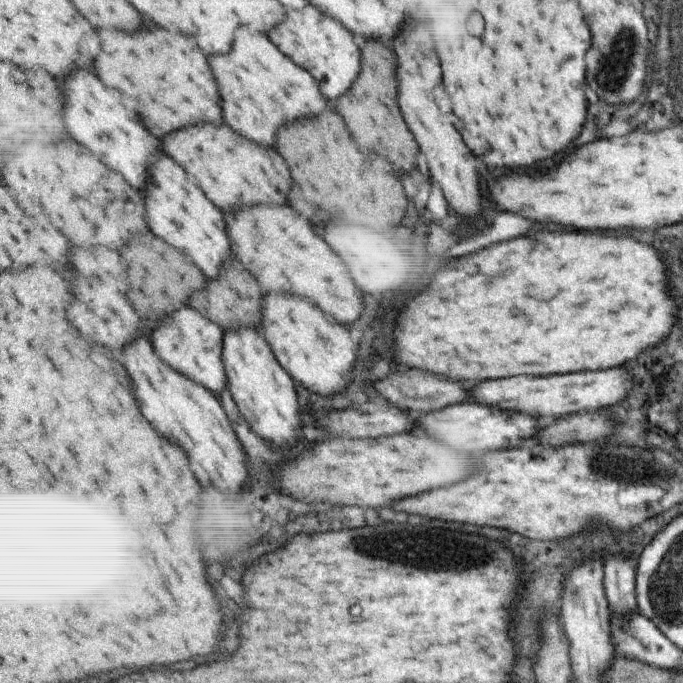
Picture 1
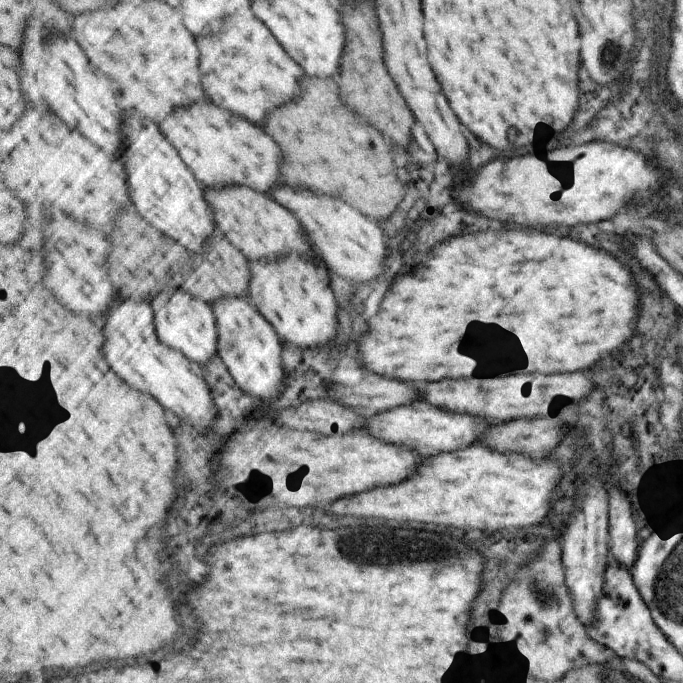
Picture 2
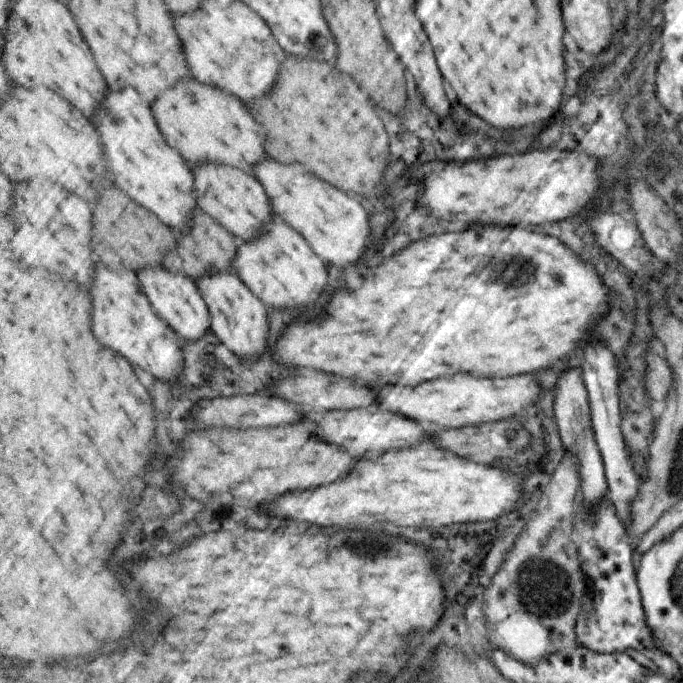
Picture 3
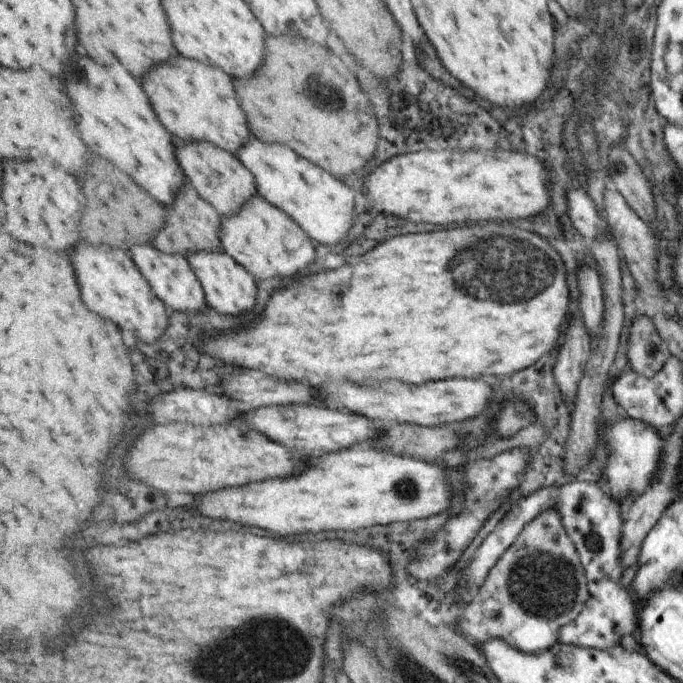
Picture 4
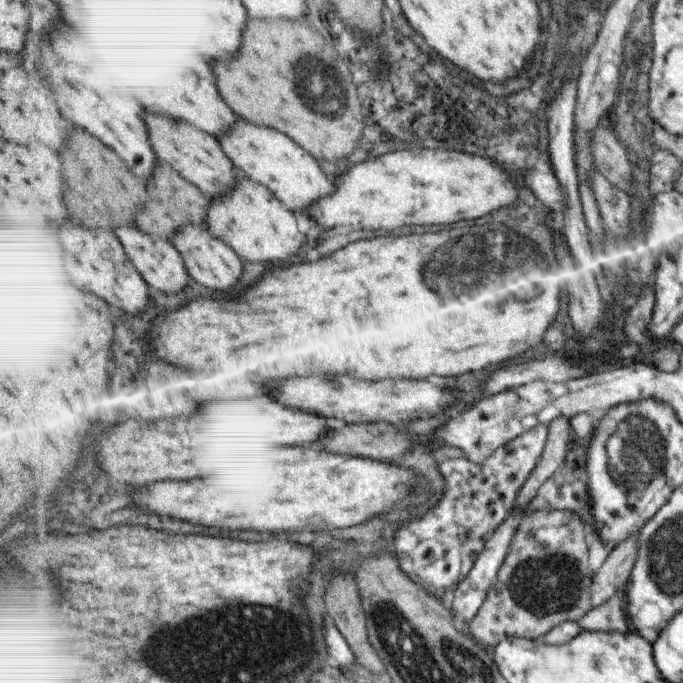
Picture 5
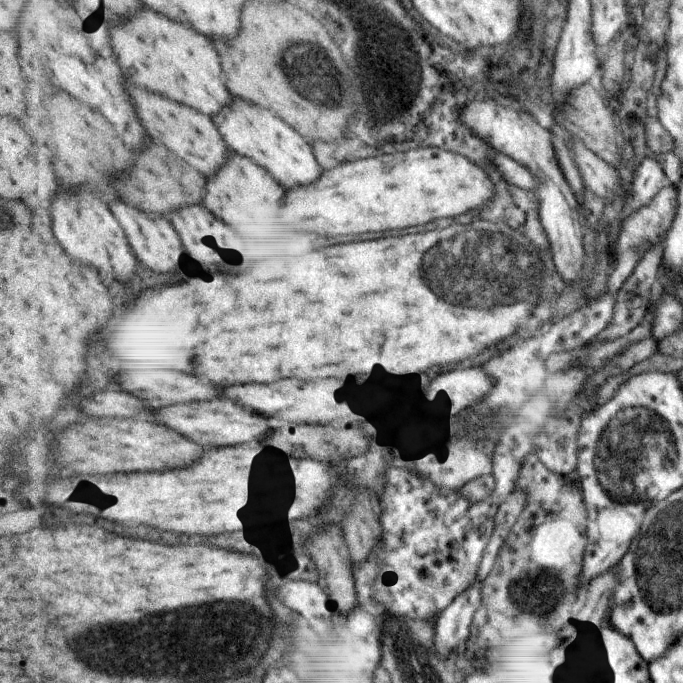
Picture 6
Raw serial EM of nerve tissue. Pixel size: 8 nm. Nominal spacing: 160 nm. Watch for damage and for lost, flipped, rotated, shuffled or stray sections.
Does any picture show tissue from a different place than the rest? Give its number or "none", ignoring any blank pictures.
none

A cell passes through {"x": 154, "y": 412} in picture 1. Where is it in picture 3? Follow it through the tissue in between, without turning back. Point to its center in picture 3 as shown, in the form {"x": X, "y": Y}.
{"x": 123, "y": 317}

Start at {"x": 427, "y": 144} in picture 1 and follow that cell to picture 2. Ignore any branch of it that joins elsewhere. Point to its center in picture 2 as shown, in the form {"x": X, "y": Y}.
{"x": 400, "y": 10}

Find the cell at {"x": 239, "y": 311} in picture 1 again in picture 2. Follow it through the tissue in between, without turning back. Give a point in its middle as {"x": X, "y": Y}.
{"x": 221, "y": 271}

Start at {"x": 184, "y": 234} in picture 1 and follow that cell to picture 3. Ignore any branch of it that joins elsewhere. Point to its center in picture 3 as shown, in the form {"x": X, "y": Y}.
{"x": 153, "y": 173}

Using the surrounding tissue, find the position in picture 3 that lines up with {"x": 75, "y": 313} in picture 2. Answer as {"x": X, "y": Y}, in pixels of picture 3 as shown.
{"x": 75, "y": 313}

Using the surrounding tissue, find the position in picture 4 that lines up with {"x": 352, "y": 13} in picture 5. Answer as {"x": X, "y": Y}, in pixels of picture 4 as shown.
{"x": 357, "y": 11}

